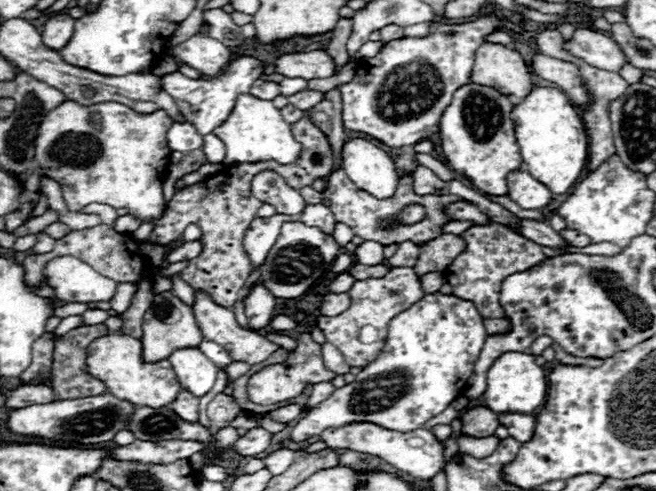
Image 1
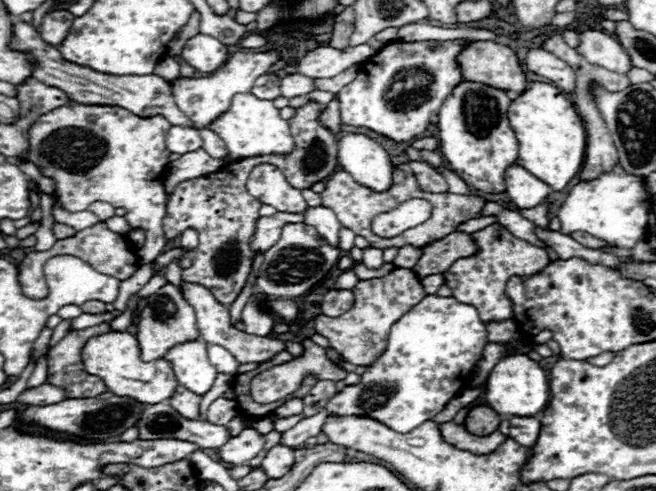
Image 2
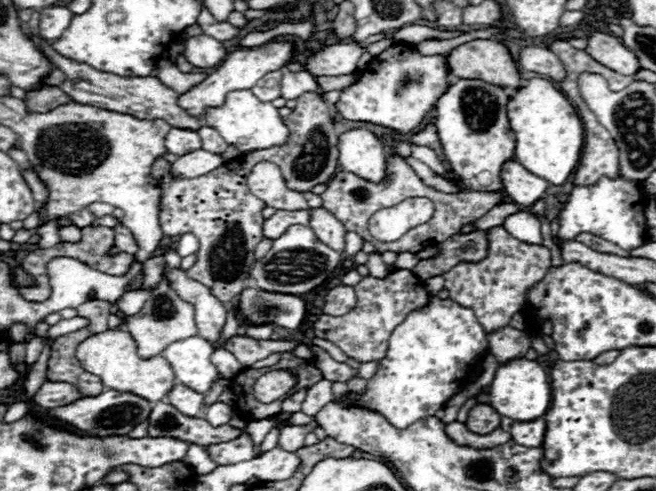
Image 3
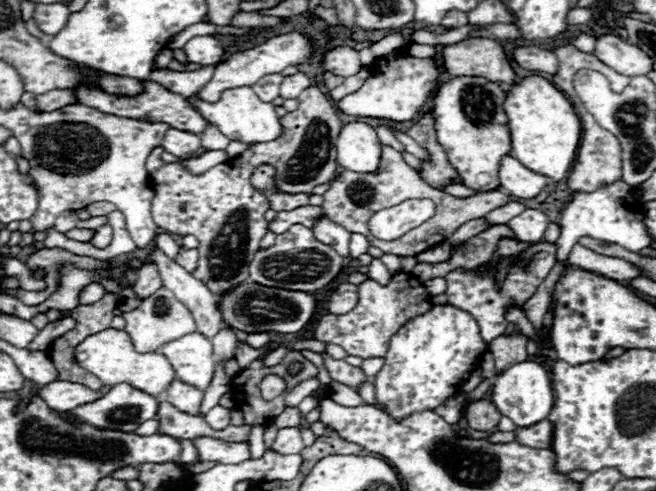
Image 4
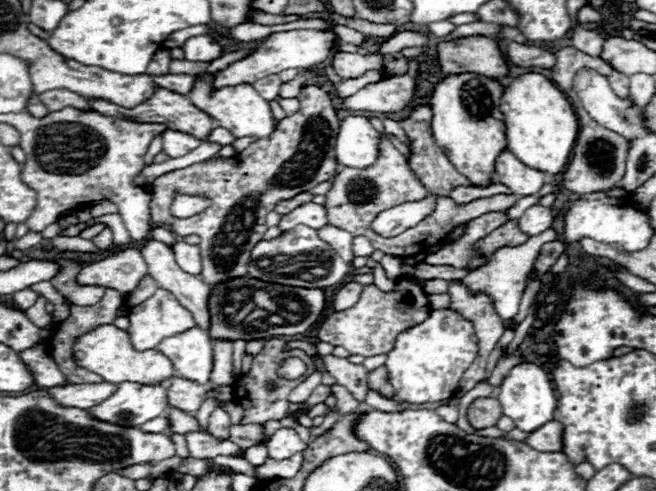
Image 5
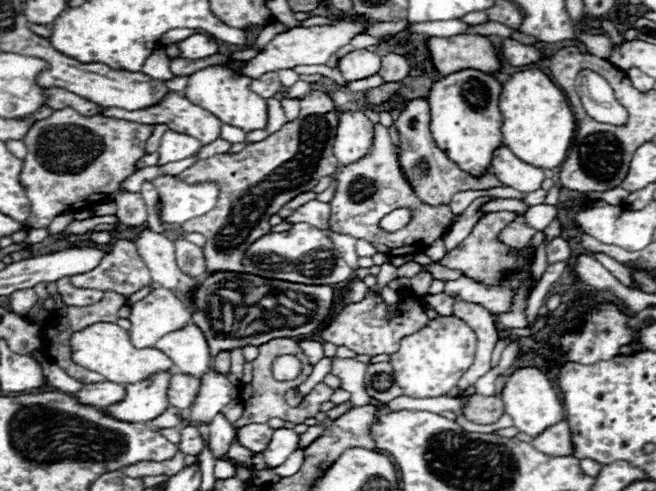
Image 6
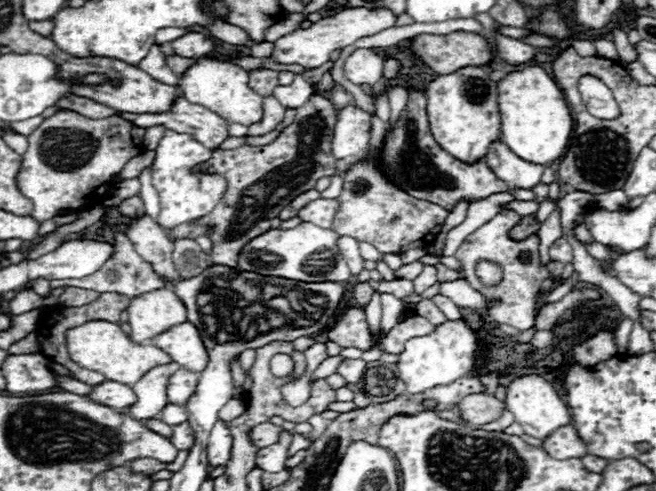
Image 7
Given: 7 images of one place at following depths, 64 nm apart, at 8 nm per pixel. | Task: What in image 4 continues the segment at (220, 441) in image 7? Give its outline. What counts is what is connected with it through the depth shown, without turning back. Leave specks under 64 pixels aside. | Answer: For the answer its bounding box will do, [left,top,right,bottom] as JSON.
[206,406,230,430]

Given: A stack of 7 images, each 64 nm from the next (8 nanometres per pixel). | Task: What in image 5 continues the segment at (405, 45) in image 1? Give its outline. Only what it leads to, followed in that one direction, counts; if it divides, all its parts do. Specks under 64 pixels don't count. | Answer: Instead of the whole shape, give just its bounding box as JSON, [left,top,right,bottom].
[344,62,418,112]

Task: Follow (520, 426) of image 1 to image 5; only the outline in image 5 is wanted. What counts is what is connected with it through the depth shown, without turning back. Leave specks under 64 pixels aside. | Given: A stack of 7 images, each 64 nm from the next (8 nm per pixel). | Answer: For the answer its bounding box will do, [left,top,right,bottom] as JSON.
[526,420,564,452]

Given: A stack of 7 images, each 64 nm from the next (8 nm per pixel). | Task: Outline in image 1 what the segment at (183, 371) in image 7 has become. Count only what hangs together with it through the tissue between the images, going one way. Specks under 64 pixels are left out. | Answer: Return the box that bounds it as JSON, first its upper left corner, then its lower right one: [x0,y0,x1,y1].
[170,388,198,422]

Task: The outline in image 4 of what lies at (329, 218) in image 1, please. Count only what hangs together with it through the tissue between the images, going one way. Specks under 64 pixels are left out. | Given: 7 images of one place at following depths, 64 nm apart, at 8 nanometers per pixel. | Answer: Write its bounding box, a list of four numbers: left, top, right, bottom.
[314,216,350,258]

